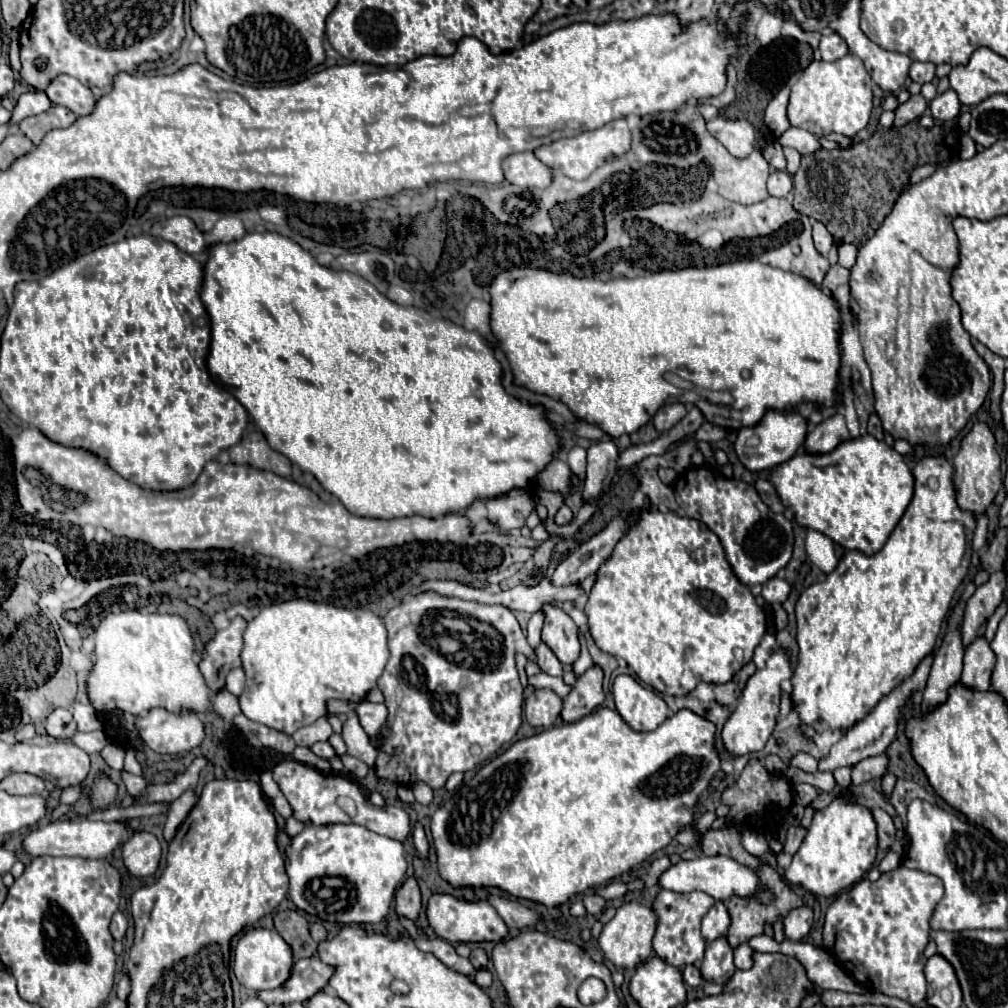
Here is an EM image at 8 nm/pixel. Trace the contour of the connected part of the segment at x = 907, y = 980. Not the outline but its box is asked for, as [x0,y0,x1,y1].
[823,867,943,1005]

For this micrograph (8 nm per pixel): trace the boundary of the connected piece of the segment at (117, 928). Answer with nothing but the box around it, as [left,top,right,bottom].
[111,911,129,941]

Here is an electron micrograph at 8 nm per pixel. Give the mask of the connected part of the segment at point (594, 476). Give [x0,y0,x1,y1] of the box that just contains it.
[583,439,617,503]

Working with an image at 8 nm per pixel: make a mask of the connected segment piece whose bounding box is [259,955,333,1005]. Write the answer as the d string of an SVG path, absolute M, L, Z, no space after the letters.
M317 955L309 957L309 959L299 959L293 965L293 973L291 979L273 991L261 991L259 997L271 1005L271 1003L307 1003L315 993L323 991L329 983L329 979L333 977L333 967L329 967L327 963L321 963L321 959L317 959Z

